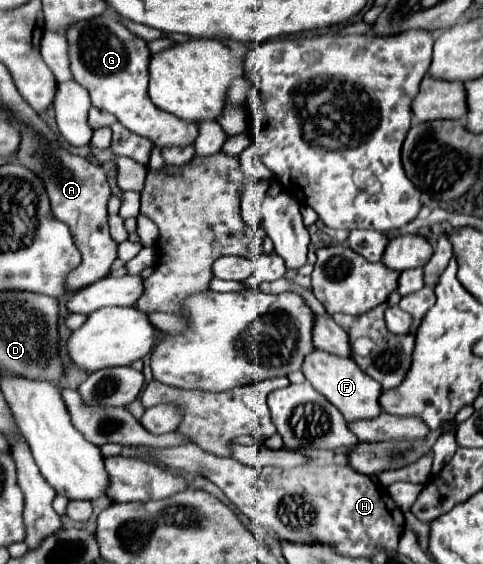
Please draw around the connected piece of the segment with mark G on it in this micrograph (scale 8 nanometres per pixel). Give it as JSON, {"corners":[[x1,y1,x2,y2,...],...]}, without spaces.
{"corners":[[94,17,80,21,68,29,68,53,74,81,88,89,92,105,102,111,110,111,118,121,154,141,156,147,188,147,198,137,198,123,184,121,172,113,158,109,148,97,148,61,150,51,146,41,132,35,122,23,110,17]]}

